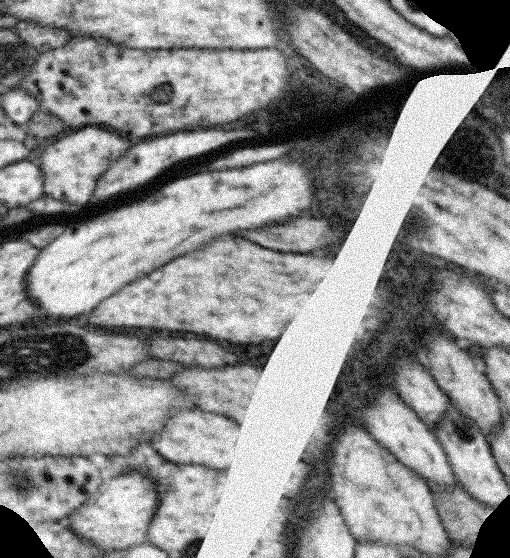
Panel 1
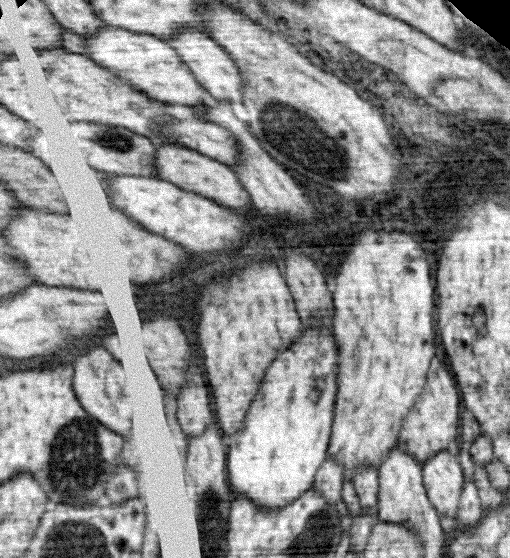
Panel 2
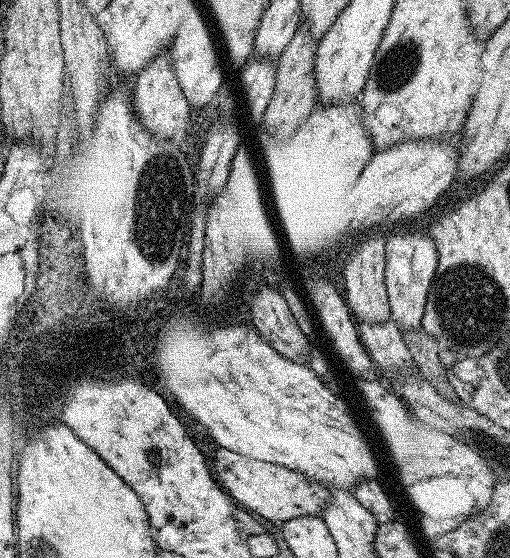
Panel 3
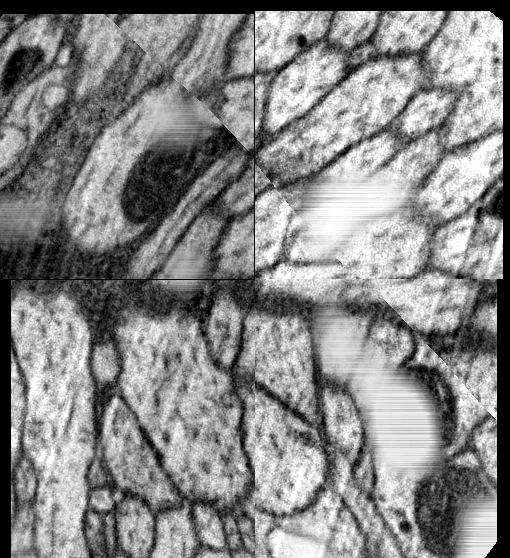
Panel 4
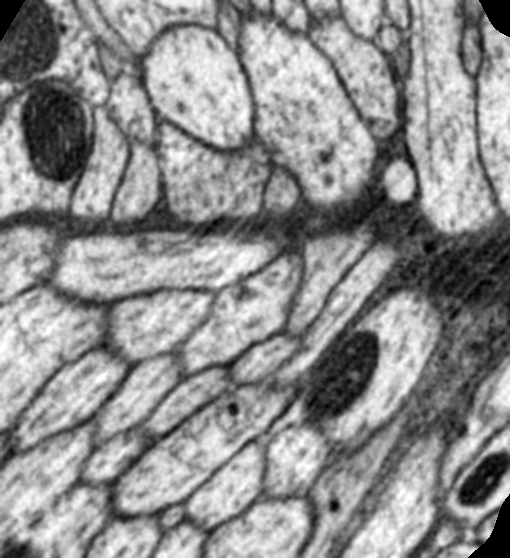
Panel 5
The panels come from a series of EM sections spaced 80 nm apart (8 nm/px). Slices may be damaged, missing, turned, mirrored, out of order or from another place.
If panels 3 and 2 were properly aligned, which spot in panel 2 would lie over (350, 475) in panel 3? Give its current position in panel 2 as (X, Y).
(372, 469)

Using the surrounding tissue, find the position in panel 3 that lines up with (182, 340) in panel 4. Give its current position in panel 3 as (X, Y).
(254, 369)

